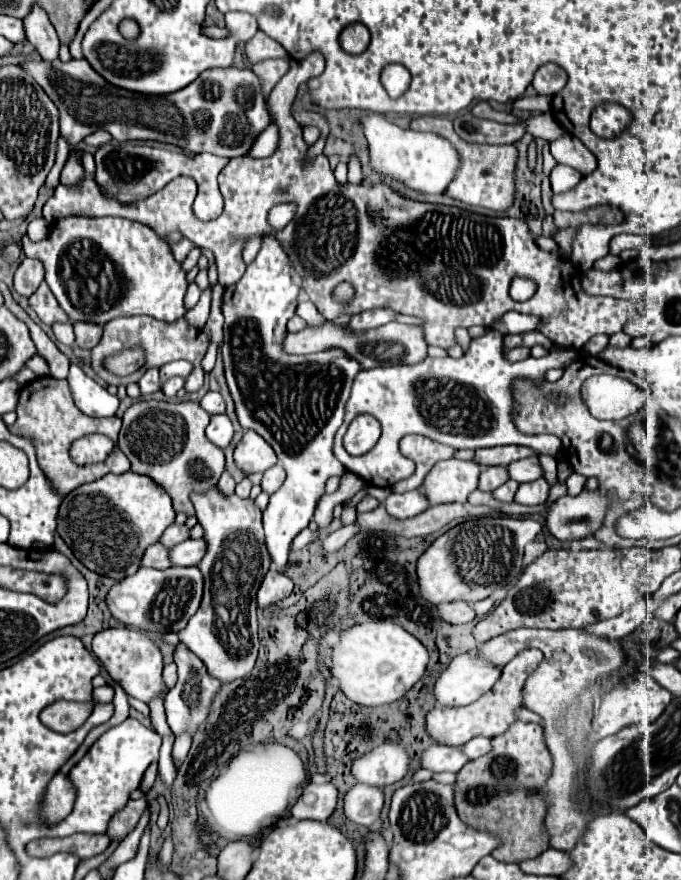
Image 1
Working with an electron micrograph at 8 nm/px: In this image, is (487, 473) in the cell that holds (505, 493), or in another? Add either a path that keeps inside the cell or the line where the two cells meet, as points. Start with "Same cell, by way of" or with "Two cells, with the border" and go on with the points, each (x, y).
Two cells, with the border (492, 492), (496, 490), (496, 488), (499, 488), (500, 486), (502, 486), (502, 484), (505, 484), (506, 482), (508, 482), (508, 480), (511, 479)

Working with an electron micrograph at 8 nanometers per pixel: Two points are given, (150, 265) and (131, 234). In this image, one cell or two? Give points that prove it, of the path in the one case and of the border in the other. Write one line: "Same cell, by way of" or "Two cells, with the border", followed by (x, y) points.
Same cell, by way of (143, 249)

